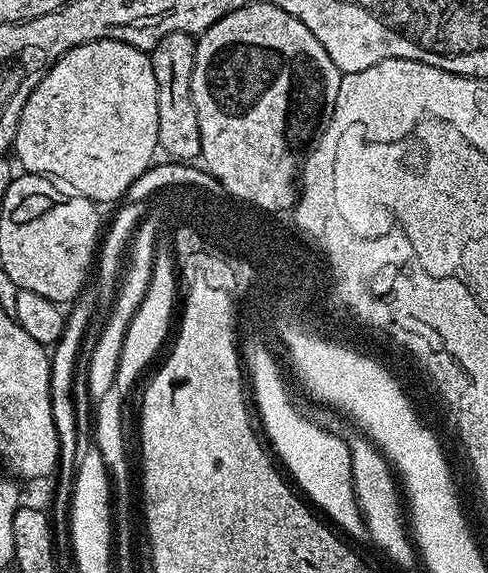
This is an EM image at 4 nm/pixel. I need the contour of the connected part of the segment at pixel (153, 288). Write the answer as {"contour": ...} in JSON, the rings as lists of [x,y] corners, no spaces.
{"contour":[[[156,249],[148,291],[145,292],[144,299],[125,332],[114,380],[114,386],[119,392],[134,384],[135,377],[143,370],[143,365],[162,348],[163,341],[167,338],[167,329],[171,326],[171,309],[175,306],[175,276],[177,277],[177,270],[173,265],[172,251]]]}

